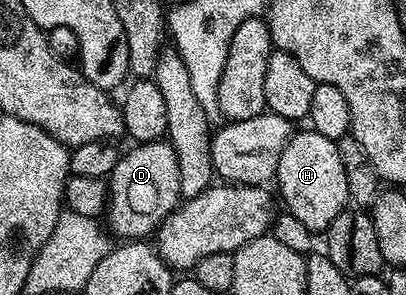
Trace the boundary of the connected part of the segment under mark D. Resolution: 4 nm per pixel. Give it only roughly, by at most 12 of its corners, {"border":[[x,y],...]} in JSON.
{"border":[[136,143],[107,179],[119,238],[154,233],[181,200],[175,150]]}

